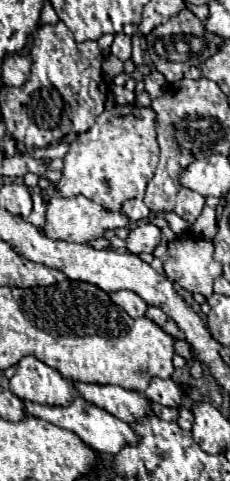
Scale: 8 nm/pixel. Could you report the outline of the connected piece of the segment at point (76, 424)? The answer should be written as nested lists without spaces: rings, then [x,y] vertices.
[[[76,398],[70,406],[62,408],[62,406],[40,406],[36,402],[24,402],[26,404],[26,412],[30,416],[36,416],[36,418],[44,418],[60,428],[66,428],[66,430],[72,430],[74,434],[78,434],[90,448],[98,450],[98,452],[106,452],[106,454],[118,454],[124,446],[132,446],[132,444],[140,444],[140,436],[132,430],[130,424],[118,420],[116,416],[112,416],[110,412],[94,406],[94,404],[88,404],[84,398]]]

